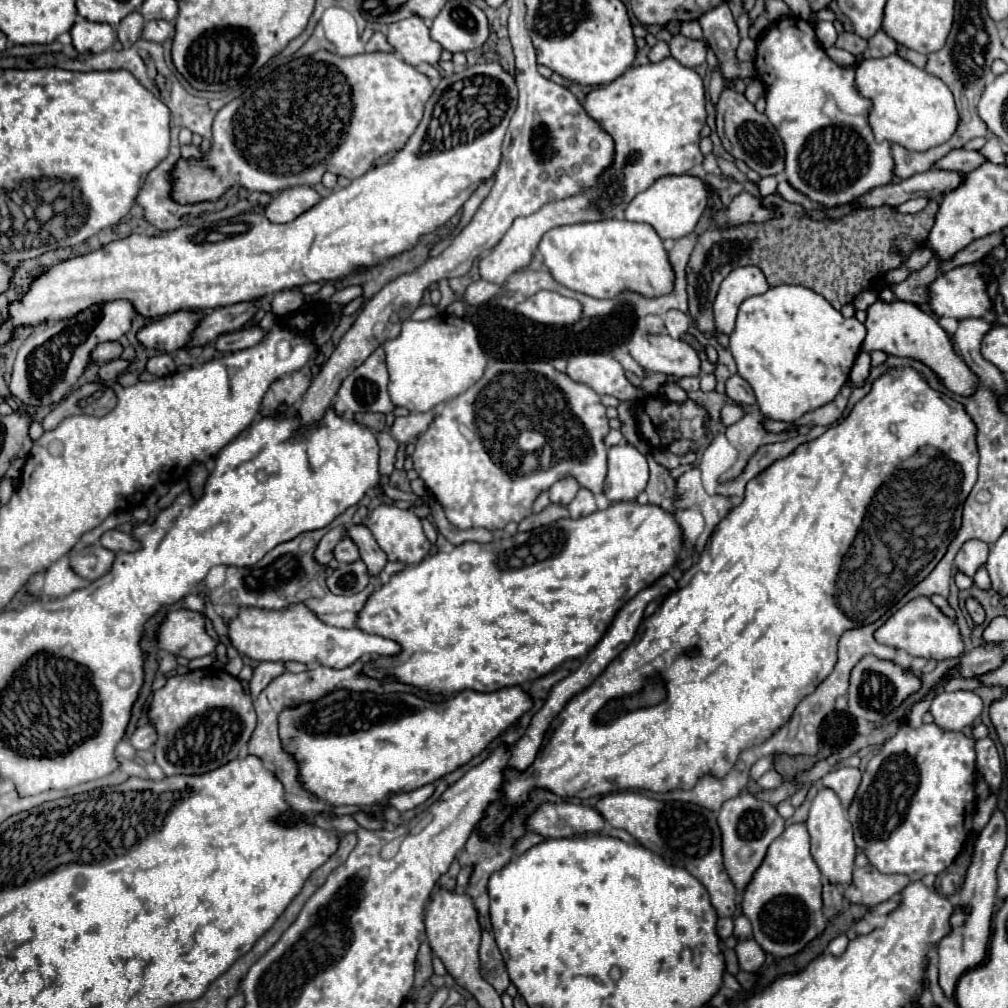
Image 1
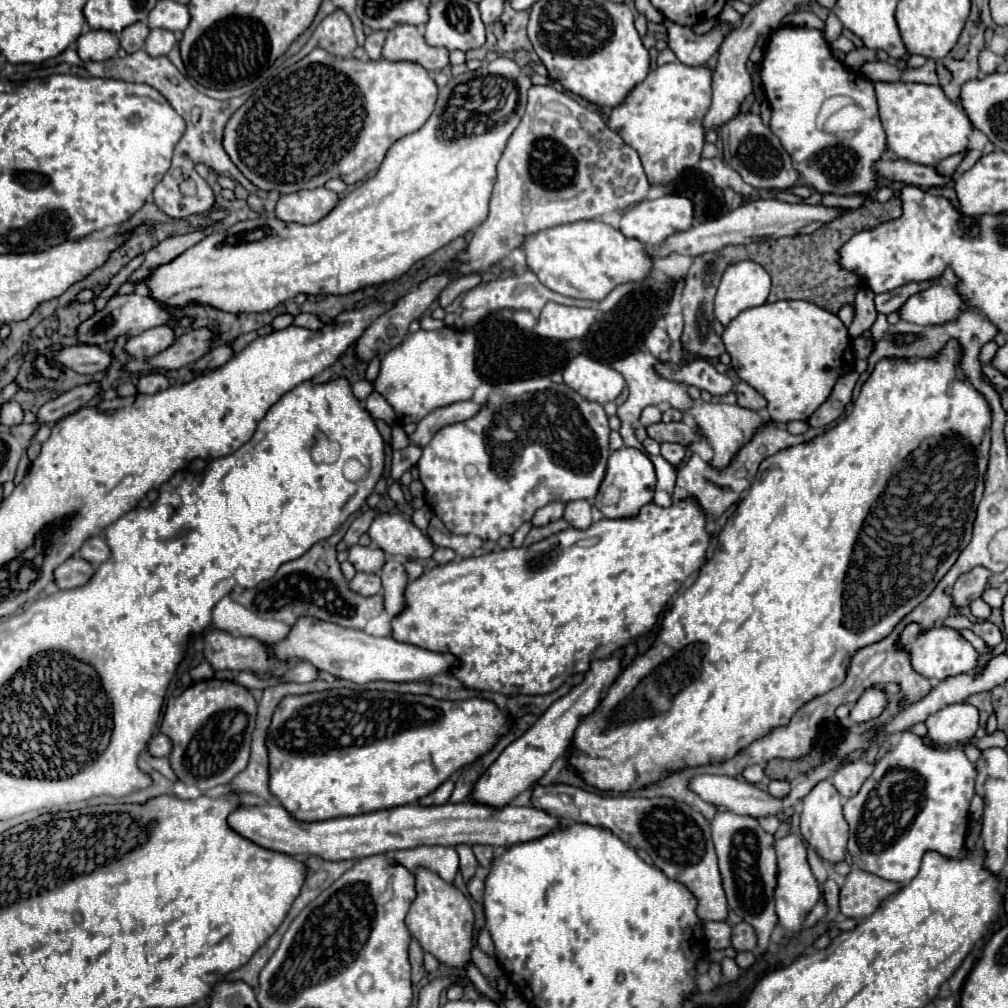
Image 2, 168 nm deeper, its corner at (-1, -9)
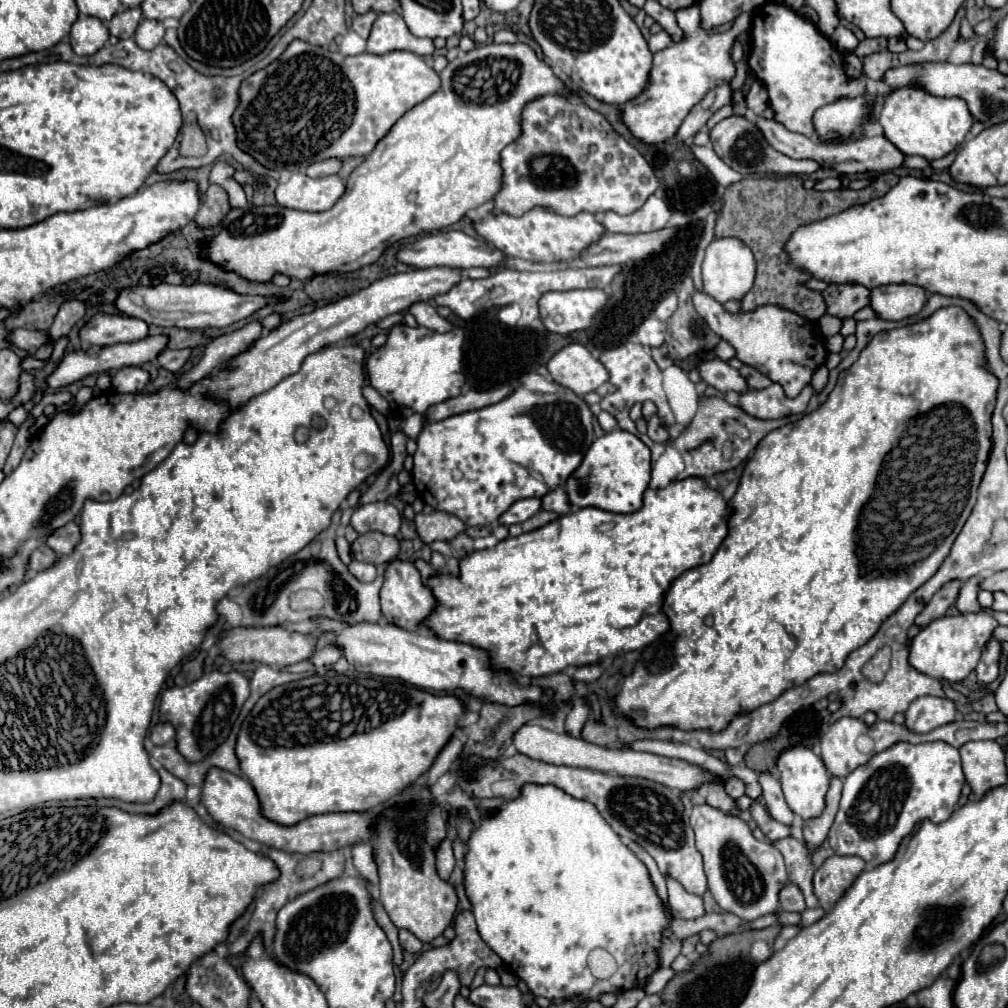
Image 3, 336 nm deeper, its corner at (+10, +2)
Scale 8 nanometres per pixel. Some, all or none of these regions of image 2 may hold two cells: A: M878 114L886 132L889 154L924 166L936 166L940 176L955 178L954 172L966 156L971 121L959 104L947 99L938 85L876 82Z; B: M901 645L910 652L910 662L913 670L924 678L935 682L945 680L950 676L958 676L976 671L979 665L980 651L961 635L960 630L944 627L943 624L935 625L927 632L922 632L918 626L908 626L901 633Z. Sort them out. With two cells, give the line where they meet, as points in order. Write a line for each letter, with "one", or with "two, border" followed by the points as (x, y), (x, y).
A: two, border (965, 152), (961, 151), (944, 157), (935, 165)
B: one

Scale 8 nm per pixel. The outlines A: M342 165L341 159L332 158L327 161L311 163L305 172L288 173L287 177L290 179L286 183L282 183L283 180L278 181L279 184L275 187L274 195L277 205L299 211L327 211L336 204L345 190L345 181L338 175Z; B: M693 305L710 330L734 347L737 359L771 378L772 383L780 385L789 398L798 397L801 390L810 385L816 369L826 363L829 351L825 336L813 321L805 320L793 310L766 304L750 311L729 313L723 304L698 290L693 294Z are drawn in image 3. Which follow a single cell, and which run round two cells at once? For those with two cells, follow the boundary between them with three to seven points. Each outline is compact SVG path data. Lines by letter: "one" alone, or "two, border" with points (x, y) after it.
A: two, border (304, 173), (312, 177), (337, 174)
B: one

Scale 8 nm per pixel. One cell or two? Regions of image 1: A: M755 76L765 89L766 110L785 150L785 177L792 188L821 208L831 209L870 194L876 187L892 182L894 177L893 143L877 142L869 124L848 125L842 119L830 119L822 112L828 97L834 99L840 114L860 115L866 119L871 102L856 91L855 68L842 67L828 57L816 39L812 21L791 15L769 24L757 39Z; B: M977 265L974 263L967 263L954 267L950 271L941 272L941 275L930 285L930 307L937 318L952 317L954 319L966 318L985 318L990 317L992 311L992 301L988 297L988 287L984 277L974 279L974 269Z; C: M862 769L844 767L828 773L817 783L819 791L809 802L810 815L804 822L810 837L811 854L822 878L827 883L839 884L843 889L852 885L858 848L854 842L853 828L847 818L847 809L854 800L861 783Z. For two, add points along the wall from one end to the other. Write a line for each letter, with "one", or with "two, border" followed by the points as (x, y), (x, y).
A: one
B: one
C: two, border (819, 788), (829, 788), (846, 810)

